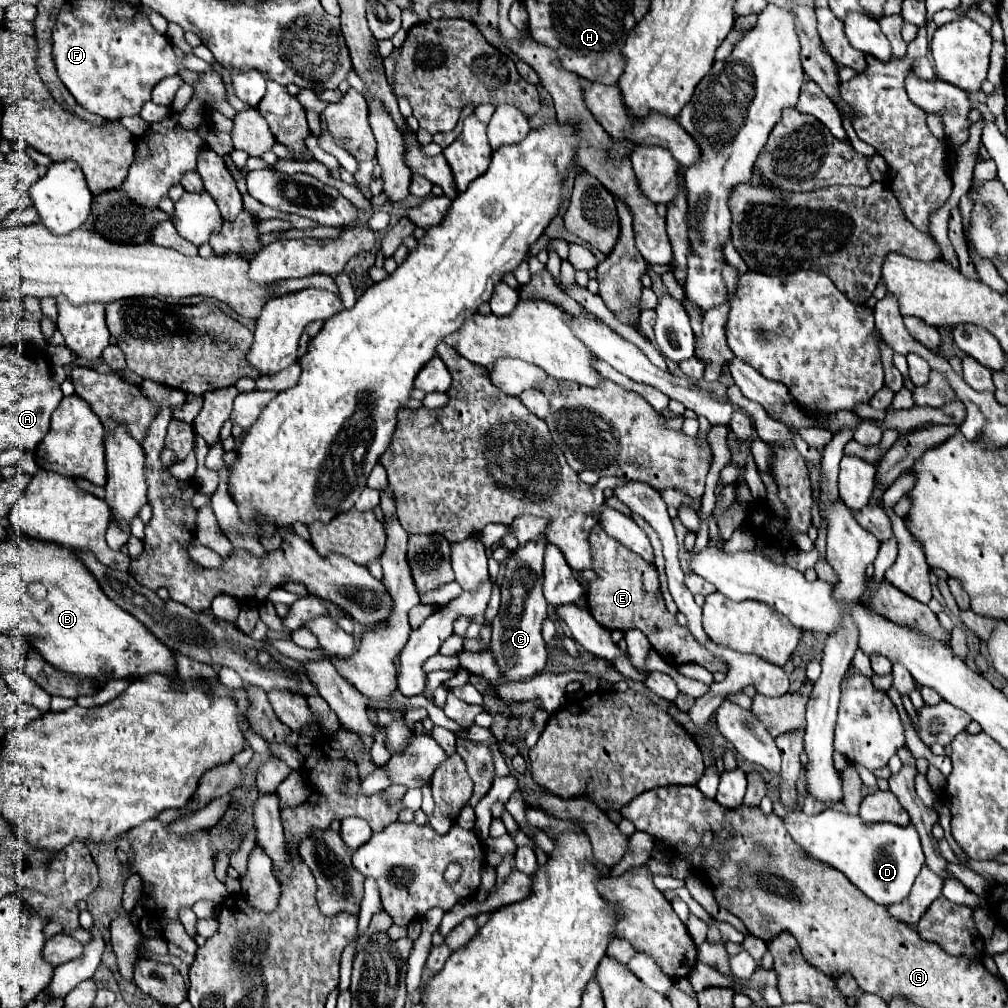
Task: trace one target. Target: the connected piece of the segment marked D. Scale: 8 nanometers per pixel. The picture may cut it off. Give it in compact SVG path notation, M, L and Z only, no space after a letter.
M789 809L783 817L783 823L793 841L799 843L811 859L835 867L871 901L881 905L891 905L905 899L925 863L913 823L907 827L891 823L865 823L859 815L845 815L839 811L805 815L801 809Z

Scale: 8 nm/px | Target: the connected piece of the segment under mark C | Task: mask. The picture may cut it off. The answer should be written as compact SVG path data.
M545 535L531 539L527 545L517 547L511 555L513 561L505 565L505 579L501 585L501 609L493 619L493 635L489 653L501 665L501 677L507 681L519 681L533 677L547 663L545 641L541 637L543 621L549 617L549 603L543 595L543 553L547 547Z

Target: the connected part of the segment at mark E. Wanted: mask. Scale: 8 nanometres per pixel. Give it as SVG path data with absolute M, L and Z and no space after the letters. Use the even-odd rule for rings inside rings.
M599 525L593 527L589 535L589 543L593 549L593 571L597 573L597 579L589 583L587 589L587 605L591 615L607 629L639 629L647 635L653 649L663 655L663 659L673 665L685 665L685 663L697 663L705 667L707 671L725 673L727 667L721 659L713 657L705 647L701 647L693 635L681 627L673 613L667 611L663 595L661 595L661 581L655 565L647 563L637 553L623 547L619 541L611 539Z

